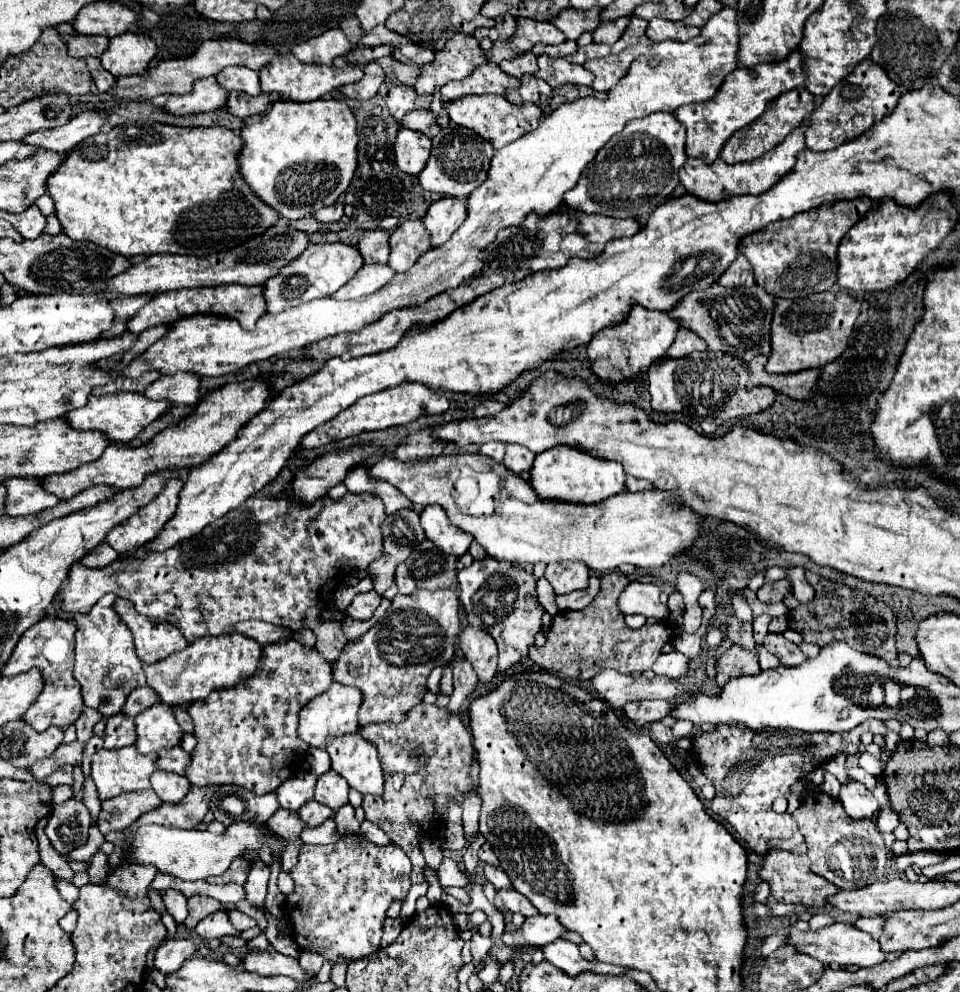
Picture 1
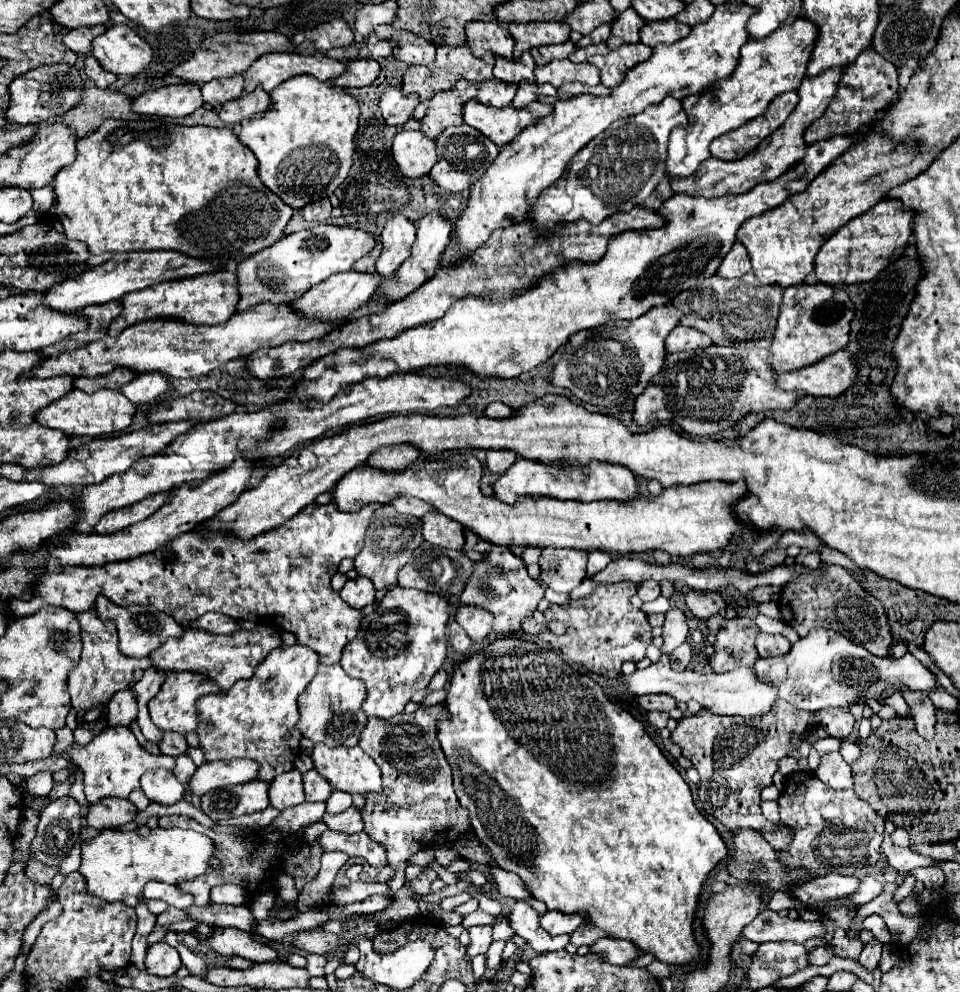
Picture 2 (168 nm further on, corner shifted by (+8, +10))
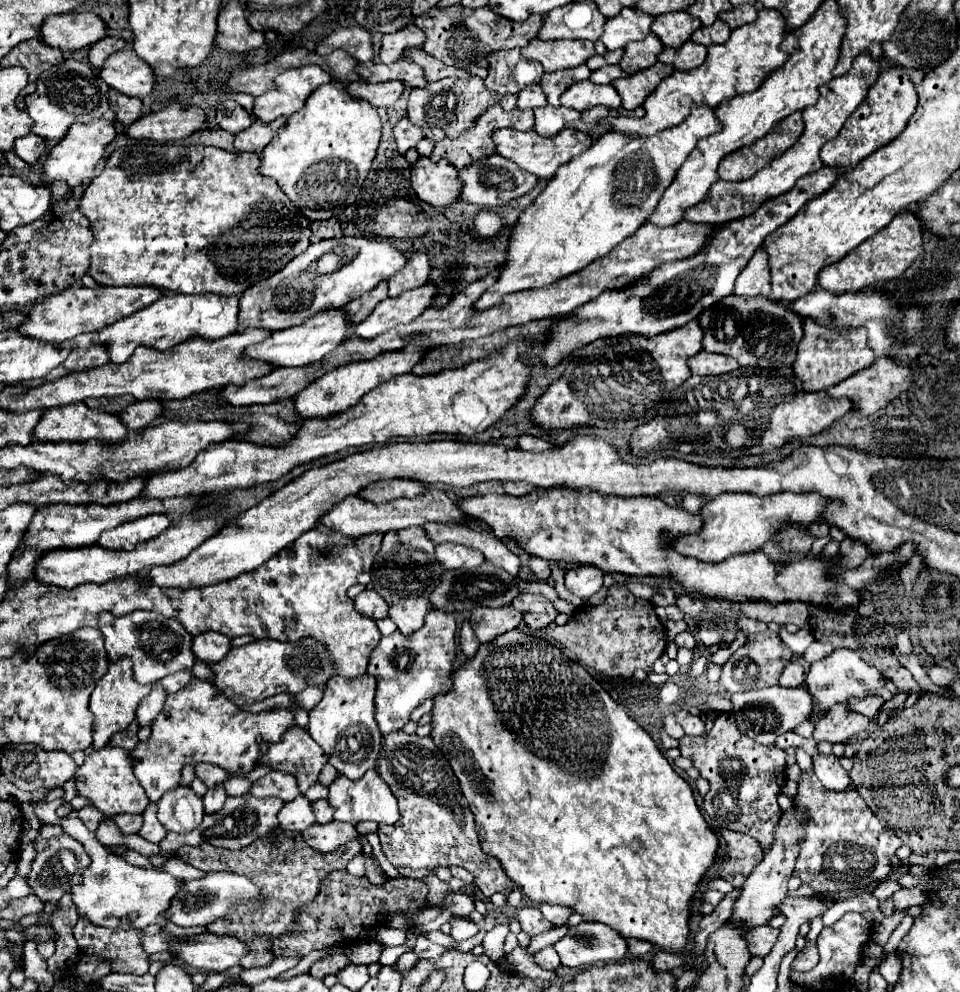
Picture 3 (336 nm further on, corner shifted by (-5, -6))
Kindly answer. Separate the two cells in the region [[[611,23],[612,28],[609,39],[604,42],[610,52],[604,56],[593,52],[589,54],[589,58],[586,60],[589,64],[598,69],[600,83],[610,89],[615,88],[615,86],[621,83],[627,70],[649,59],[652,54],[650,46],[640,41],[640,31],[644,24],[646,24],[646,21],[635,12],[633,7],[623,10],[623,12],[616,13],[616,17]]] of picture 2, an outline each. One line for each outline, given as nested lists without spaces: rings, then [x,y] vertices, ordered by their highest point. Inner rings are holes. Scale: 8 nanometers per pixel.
[[[630,7],[623,12],[616,13],[611,23],[609,39],[604,42],[610,51],[619,48],[623,43],[640,42],[640,31],[646,21],[635,12],[633,7]]]
[[[623,43],[604,56],[598,53],[589,54],[586,60],[599,71],[600,83],[606,88],[615,88],[623,80],[627,70],[651,57],[650,46],[638,43]]]

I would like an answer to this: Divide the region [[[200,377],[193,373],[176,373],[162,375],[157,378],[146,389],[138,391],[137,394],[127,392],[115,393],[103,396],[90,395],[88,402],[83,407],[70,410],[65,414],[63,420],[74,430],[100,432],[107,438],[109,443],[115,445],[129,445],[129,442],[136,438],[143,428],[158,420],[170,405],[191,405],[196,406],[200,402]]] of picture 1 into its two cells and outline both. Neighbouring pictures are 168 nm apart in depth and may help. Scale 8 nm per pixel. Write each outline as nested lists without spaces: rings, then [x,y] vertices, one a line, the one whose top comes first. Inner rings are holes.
[[[193,373],[162,375],[141,393],[152,401],[167,401],[170,405],[196,406],[200,402],[200,377]]]
[[[123,389],[122,393],[103,396],[90,395],[88,402],[83,407],[70,410],[65,414],[63,420],[74,430],[100,432],[109,443],[129,445],[129,442],[136,438],[143,428],[153,423],[154,420],[158,420],[159,416],[162,416],[169,407],[170,403],[167,401],[152,401],[141,391],[133,394],[133,392]]]

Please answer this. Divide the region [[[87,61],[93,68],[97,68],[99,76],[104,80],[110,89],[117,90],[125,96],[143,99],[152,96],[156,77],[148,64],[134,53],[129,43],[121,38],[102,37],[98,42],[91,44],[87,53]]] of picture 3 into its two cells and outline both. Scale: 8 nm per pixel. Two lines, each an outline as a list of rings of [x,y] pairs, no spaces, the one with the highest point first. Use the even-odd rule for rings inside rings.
[[[102,37],[98,42],[91,44],[91,48],[87,53],[87,61],[89,61],[93,68],[97,68],[98,71],[101,71],[104,61],[107,60],[111,54],[123,50],[128,45],[129,43],[121,38]]]
[[[130,45],[111,54],[104,61],[99,76],[110,89],[134,98],[152,96],[155,88],[154,72],[134,53]]]

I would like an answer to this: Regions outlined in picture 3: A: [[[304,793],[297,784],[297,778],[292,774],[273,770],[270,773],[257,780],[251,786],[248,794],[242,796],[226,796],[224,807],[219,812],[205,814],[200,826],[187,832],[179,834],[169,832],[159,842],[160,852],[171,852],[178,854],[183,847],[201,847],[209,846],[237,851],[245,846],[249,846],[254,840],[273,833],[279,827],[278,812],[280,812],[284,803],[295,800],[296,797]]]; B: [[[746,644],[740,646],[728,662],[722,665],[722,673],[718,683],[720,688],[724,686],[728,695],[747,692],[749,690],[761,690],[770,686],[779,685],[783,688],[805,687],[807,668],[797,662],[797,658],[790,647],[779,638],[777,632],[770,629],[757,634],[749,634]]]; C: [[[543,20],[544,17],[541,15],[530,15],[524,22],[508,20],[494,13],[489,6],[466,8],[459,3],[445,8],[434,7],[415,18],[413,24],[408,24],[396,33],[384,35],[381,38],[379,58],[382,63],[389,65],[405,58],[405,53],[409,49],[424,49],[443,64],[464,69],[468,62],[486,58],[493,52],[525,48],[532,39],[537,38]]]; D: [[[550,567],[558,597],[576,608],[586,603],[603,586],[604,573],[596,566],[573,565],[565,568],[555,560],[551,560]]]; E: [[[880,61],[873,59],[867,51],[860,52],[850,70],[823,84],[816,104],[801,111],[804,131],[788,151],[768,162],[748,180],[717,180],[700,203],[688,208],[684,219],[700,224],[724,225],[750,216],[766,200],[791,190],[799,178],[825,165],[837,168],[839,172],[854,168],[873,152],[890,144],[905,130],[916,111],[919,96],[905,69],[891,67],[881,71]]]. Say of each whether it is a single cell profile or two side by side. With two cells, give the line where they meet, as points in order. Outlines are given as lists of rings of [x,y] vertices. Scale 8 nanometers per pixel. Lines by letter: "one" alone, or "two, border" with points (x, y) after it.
A: two, border (248, 793), (258, 797), (276, 796), (285, 802)
B: two, border (795, 658), (783, 667), (778, 678), (779, 684)
C: two, border (414, 23), (426, 36), (423, 48)
D: two, border (566, 568), (563, 575), (564, 586), (574, 595), (585, 601)
E: two, border (881, 71), (862, 102), (847, 118), (838, 133), (820, 149), (819, 155), (825, 164)

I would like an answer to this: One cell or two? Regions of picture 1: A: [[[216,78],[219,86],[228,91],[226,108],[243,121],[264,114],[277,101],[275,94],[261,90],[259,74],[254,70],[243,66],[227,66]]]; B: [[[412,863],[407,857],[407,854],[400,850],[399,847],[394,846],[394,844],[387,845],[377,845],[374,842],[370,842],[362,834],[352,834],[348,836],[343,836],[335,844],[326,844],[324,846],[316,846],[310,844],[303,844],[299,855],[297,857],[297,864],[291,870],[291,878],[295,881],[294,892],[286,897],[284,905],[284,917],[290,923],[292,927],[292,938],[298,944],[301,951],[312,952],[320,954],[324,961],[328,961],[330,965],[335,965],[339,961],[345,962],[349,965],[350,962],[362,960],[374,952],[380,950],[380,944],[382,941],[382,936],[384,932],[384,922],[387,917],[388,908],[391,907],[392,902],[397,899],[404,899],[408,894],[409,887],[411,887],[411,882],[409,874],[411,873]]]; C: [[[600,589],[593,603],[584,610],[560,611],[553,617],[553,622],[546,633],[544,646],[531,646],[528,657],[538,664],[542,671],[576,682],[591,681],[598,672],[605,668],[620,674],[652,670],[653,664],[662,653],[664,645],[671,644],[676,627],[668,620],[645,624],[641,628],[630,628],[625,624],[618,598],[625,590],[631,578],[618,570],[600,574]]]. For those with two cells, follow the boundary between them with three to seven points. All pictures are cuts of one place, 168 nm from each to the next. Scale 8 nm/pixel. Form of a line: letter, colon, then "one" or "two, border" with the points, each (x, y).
A: two, border (262, 91), (254, 95), (248, 95), (243, 92), (228, 93)
B: one
C: one

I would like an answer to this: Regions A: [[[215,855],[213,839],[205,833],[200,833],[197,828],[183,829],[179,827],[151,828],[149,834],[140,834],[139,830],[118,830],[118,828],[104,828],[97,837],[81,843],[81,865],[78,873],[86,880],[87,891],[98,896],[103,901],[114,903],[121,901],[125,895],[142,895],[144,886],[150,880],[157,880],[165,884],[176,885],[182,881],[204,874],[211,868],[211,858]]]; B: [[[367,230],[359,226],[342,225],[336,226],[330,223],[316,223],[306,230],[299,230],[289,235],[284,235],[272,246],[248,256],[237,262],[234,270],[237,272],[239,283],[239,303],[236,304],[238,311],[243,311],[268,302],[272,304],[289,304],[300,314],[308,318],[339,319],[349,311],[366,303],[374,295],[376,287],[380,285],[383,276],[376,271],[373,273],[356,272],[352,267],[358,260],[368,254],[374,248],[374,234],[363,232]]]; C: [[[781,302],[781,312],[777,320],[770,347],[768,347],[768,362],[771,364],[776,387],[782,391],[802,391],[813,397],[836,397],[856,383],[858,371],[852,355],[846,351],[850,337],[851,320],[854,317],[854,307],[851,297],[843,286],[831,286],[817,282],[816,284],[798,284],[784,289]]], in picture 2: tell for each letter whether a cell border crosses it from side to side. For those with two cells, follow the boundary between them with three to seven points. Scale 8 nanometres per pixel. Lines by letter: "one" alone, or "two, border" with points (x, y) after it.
A: one
B: two, border (351, 269), (334, 273), (321, 282), (309, 287), (293, 303)
C: two, border (845, 349), (838, 349), (797, 370), (772, 371)

